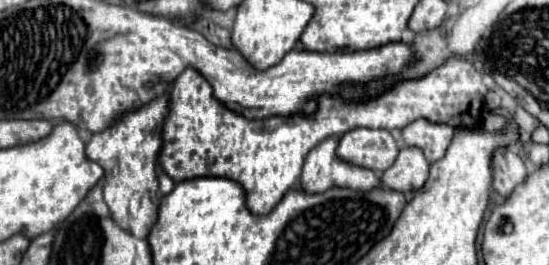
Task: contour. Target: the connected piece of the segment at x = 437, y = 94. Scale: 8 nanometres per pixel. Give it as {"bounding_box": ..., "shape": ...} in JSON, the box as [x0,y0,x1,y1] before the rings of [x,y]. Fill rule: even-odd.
{"bounding_box":[157,58,485,216],"shape":[[[449,58],[425,78],[399,82],[367,104],[347,104],[339,96],[325,94],[325,98],[319,98],[319,110],[311,118],[273,116],[267,120],[247,120],[217,102],[209,82],[197,70],[187,68],[179,74],[169,92],[169,114],[163,120],[163,146],[157,162],[175,182],[201,176],[225,176],[239,182],[245,190],[249,212],[263,216],[297,186],[305,156],[325,138],[339,138],[347,130],[359,126],[385,130],[405,128],[419,118],[471,130],[481,126],[485,94],[485,84],[475,66],[461,58]]]}

